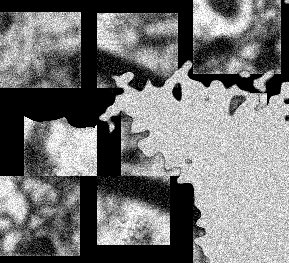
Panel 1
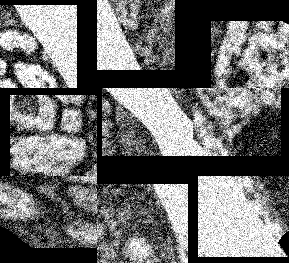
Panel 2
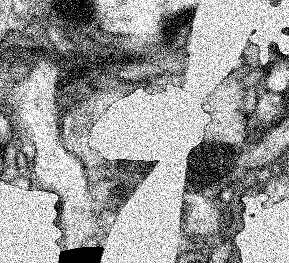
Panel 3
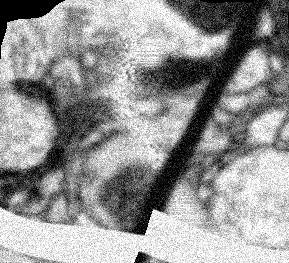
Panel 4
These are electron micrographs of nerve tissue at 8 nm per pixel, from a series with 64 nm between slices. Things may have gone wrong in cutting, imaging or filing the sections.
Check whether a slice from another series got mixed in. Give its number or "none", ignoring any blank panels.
2

